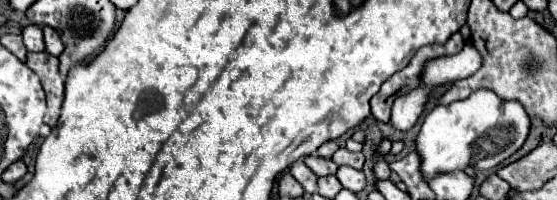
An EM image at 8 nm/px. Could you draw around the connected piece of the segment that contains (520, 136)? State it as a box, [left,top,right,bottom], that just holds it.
[415,89,529,183]

